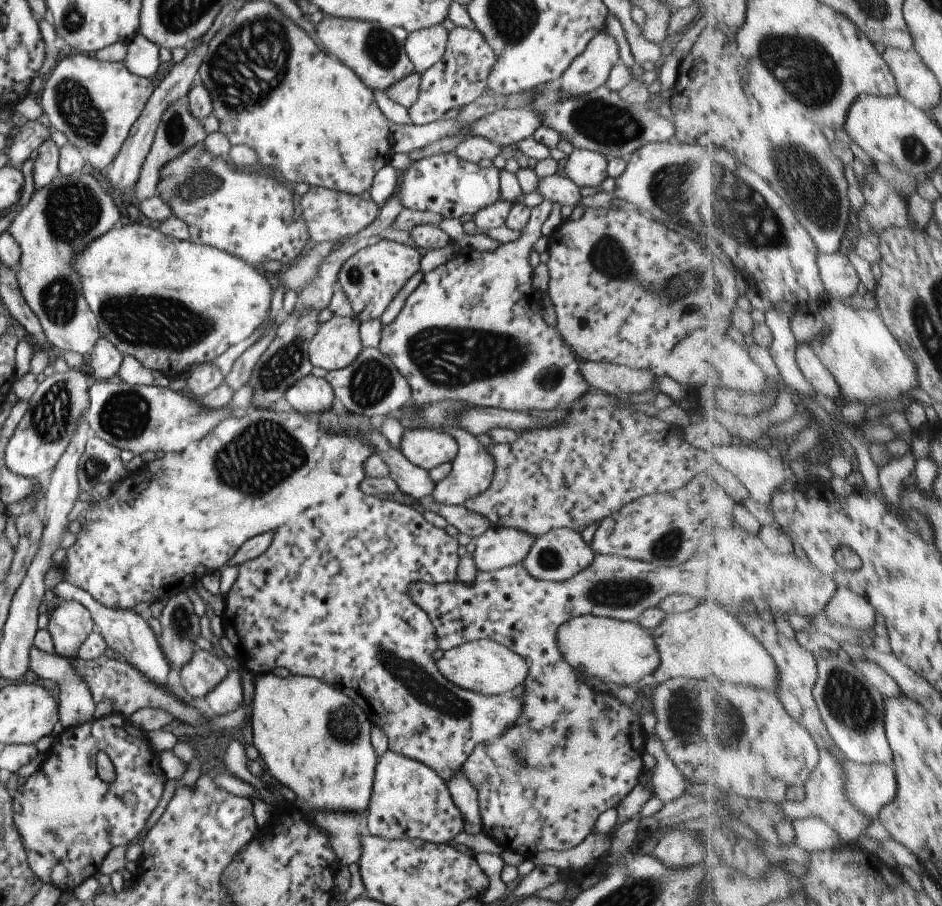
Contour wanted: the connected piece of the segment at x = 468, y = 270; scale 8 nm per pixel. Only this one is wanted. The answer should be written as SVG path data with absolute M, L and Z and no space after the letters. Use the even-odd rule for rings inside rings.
M544 198L542 204L531 209L530 220L518 240L502 244L492 252L479 252L475 254L469 249L460 250L446 264L440 264L440 266L425 274L416 290L406 298L404 308L396 316L396 320L392 324L388 324L388 326L382 325L382 340L380 340L378 349L382 354L386 354L390 358L390 363L394 364L395 368L398 368L398 372L402 376L406 376L414 400L422 402L422 404L424 402L432 404L432 402L440 402L440 400L448 400L450 398L450 400L460 400L460 402L484 408L502 408L503 410L514 410L517 412L532 410L548 411L557 406L571 407L574 402L582 400L592 390L588 382L584 380L584 376L580 373L581 362L576 360L579 357L574 354L574 350L563 340L559 331L549 326L544 320L541 307L538 305L541 292L532 286L534 268L531 266L529 260L530 252L532 252L534 244L543 236L541 228L552 213L554 203L556 202Z

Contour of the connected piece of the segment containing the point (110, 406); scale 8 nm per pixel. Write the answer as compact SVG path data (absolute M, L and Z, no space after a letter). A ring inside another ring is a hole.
M118 375L89 388L88 423L92 433L121 451L131 451L135 455L182 450L188 444L202 440L216 424L231 416L232 412L226 407L202 410L197 399L184 392L173 392L160 386L132 386Z

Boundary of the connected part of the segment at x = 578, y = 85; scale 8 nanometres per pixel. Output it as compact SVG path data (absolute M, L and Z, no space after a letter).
M602 31L588 44L585 52L570 64L562 77L560 96L585 96L605 84L619 59L618 42Z

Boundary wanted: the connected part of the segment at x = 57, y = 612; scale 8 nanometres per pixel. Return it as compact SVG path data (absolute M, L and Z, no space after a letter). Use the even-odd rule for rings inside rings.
M62 600L48 616L47 630L55 653L66 659L77 657L80 646L96 630L88 608L77 601Z

